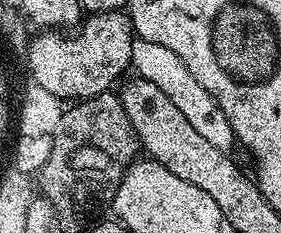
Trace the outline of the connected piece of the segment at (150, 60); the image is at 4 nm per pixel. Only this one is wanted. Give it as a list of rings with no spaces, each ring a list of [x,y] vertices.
[[[137,39],[131,47],[131,59],[133,60],[132,72],[138,78],[155,83],[155,86],[159,87],[175,103],[175,106],[183,111],[184,118],[191,123],[191,127],[195,127],[195,131],[199,131],[199,135],[203,135],[203,139],[207,139],[214,147],[226,151],[232,150],[232,145],[235,145],[233,128],[227,115],[223,113],[223,107],[215,103],[211,91],[207,91],[207,87],[203,87],[203,83],[199,83],[199,79],[191,75],[187,63],[183,63],[183,59],[175,55],[175,51],[161,46],[160,43]]]

